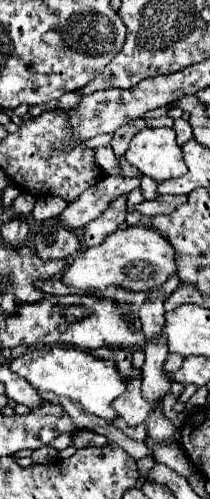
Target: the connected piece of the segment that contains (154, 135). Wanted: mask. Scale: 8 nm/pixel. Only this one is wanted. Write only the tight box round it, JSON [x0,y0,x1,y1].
[126,127,186,181]

